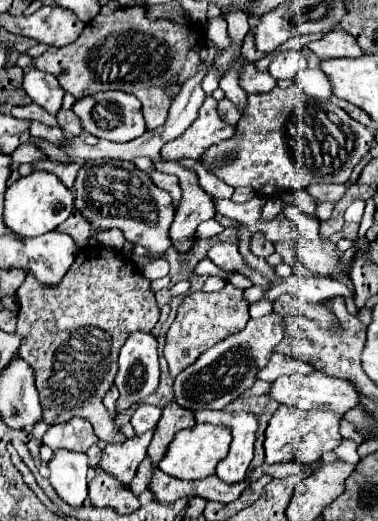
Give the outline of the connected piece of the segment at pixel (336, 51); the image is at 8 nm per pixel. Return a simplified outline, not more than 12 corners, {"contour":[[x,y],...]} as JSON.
{"contour":[[334,29],[306,45],[318,59],[360,57],[356,39]]}

